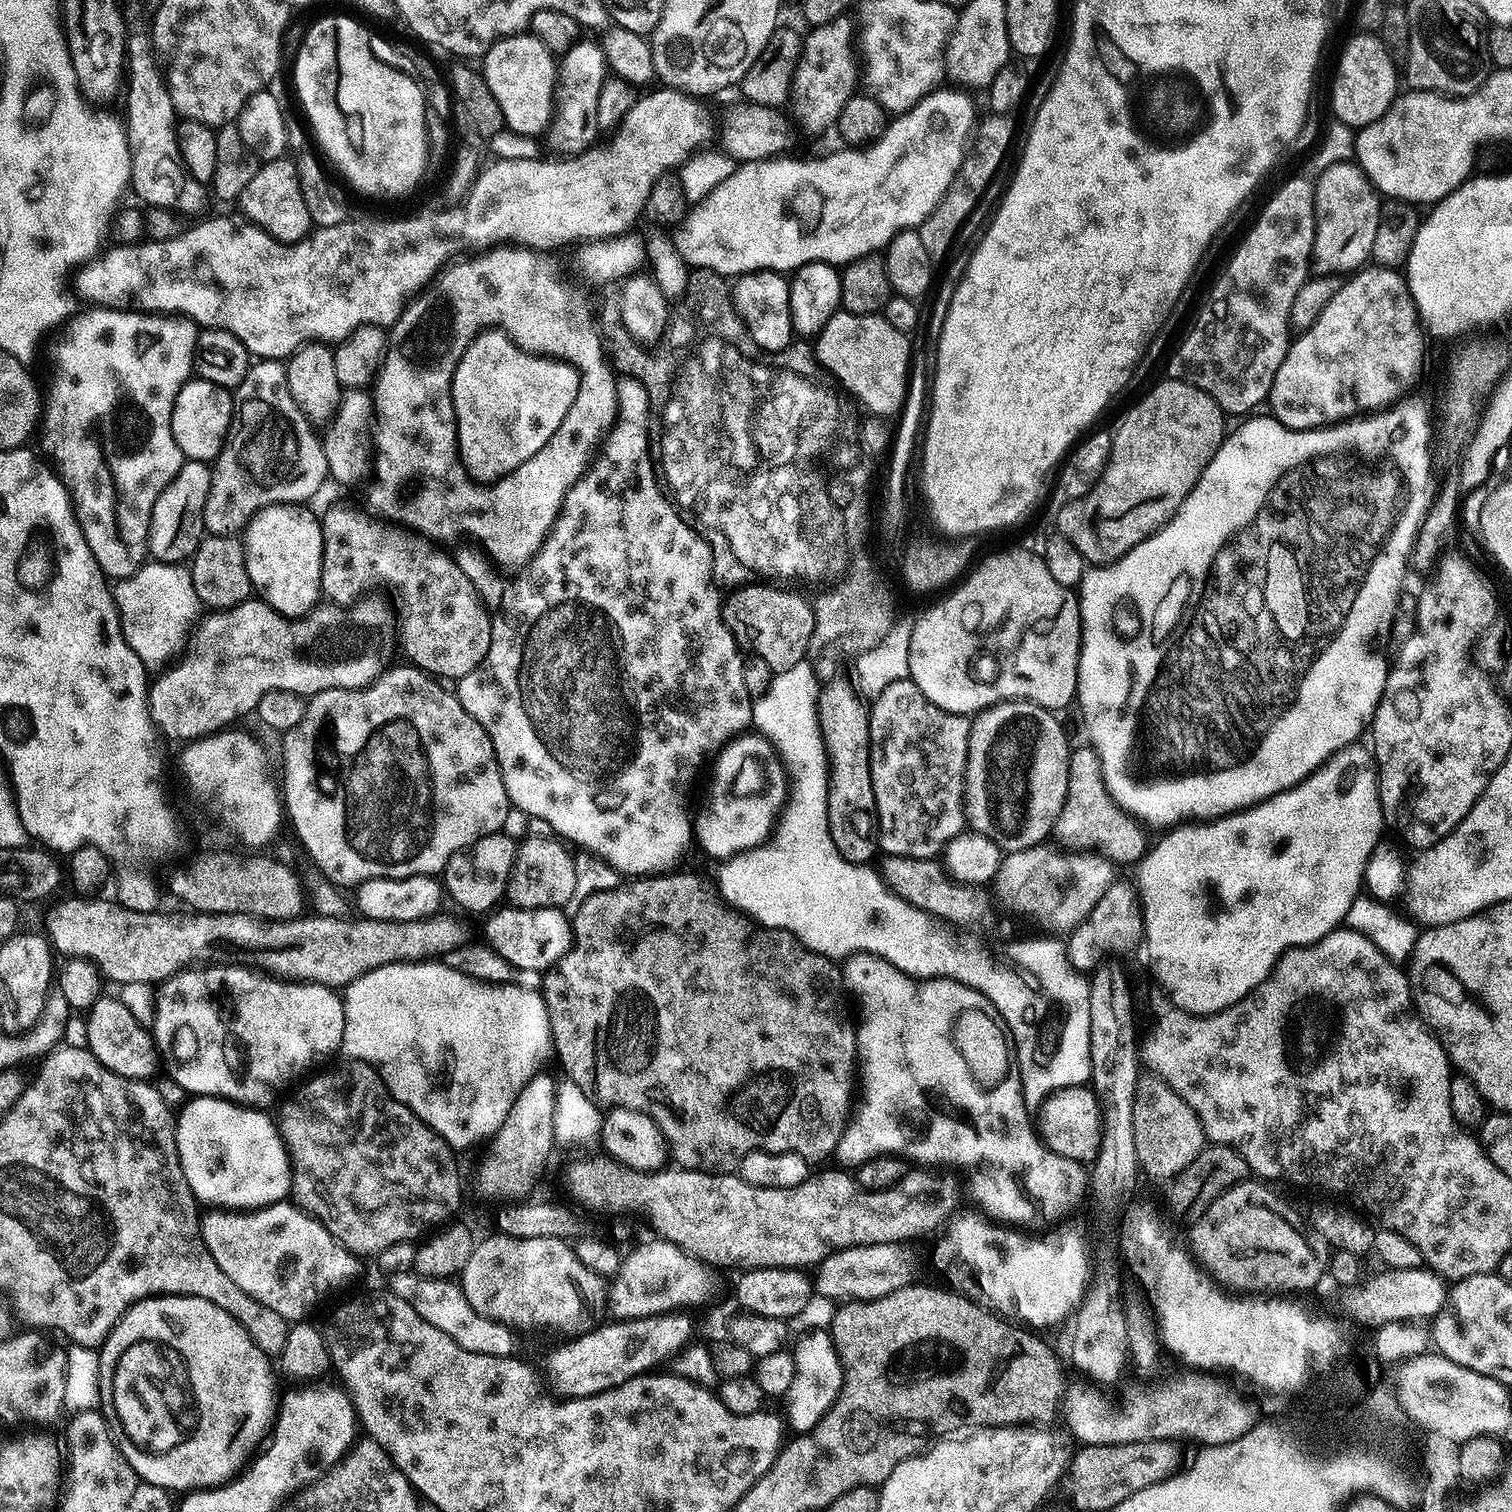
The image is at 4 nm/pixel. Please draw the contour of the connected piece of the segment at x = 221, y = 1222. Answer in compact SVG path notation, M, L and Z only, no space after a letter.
M292 1202L271 1204L265 1208L246 1210L243 1212L225 1212L208 1210L200 1221L202 1234L214 1262L222 1266L222 1274L226 1274L236 1285L242 1286L250 1298L262 1302L262 1306L270 1306L277 1314L282 1314L290 1322L304 1322L308 1316L331 1292L344 1288L360 1272L361 1257L341 1244L307 1212L296 1207Z

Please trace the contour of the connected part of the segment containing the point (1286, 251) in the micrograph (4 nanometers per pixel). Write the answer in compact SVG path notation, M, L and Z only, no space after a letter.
M1311 179L1304 180L1288 180L1268 201L1264 204L1264 209L1260 212L1260 217L1252 224L1252 229L1244 236L1244 241L1236 248L1236 253L1228 260L1228 265L1224 268L1224 273L1216 280L1216 285L1212 288L1212 293L1208 296L1208 301L1200 308L1200 313L1196 316L1196 321L1192 324L1192 329L1188 332L1188 337L1180 344L1180 349L1176 353L1171 353L1172 361L1168 364L1167 375L1173 380L1184 380L1188 384L1198 386L1206 394L1210 394L1210 398L1214 398L1214 402L1218 402L1218 406L1229 417L1250 414L1254 410L1254 406L1265 403L1268 398L1268 392L1272 388L1274 382L1274 374L1278 374L1278 366L1282 366L1282 358L1286 358L1288 346L1290 343L1290 329L1288 322L1290 320L1290 305L1294 303L1294 298L1298 294L1298 290L1302 290L1305 280L1310 276L1310 265L1312 262L1312 247L1314 246L1314 238L1316 237L1316 194L1314 184Z

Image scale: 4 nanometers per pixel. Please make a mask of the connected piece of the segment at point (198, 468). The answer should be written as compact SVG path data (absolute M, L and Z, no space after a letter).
M185 459L178 474L158 494L152 507L152 517L148 527L148 550L153 561L162 564L180 564L187 561L198 550L204 539L204 507L210 494L212 469L203 460Z

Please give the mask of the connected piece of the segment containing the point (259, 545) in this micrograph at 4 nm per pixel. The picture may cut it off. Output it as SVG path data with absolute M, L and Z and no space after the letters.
M271 504L248 523L242 533L246 568L255 595L278 614L295 618L321 603L321 517L304 504Z

